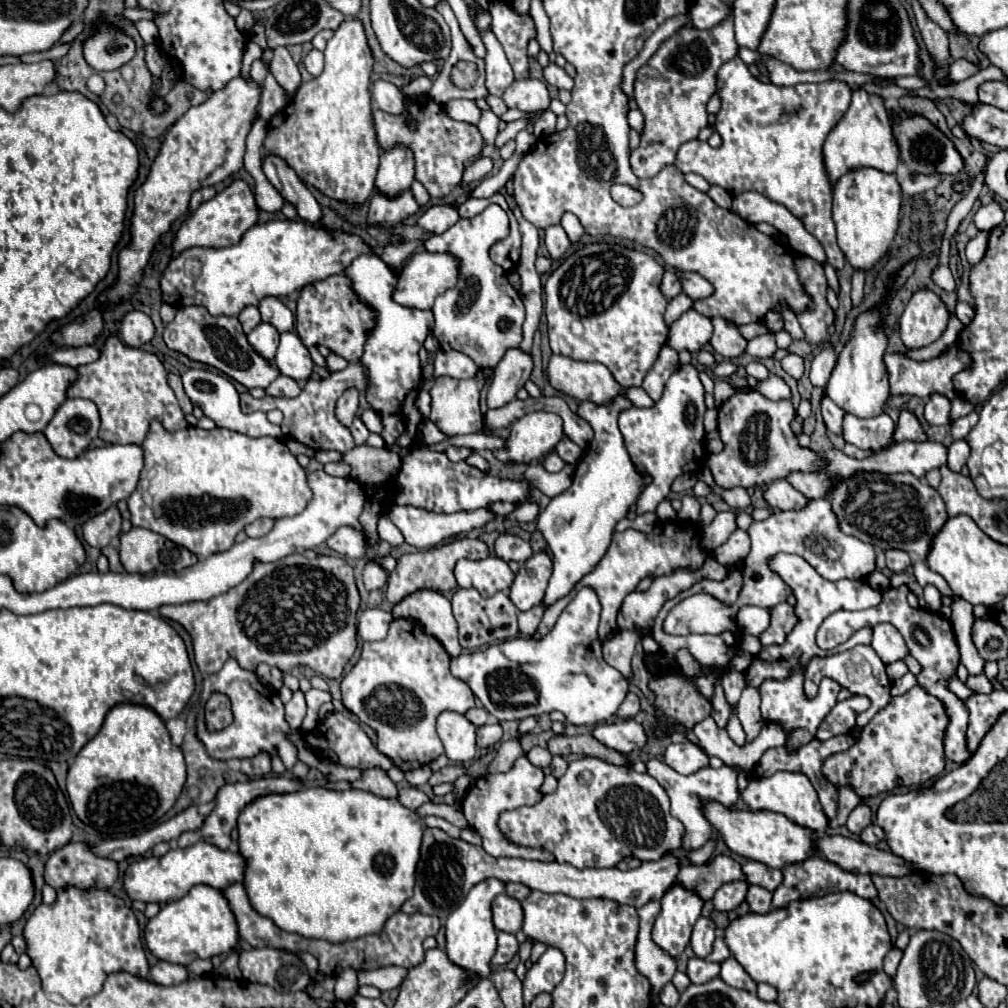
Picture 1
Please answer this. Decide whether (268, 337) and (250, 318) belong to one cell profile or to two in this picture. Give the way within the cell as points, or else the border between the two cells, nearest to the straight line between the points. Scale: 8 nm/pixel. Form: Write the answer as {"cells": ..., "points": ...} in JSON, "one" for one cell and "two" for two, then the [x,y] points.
{"cells":"two","points":[[246,334],[251,334],[251,331],[254,331],[255,327],[258,327],[259,323],[262,322]]}

